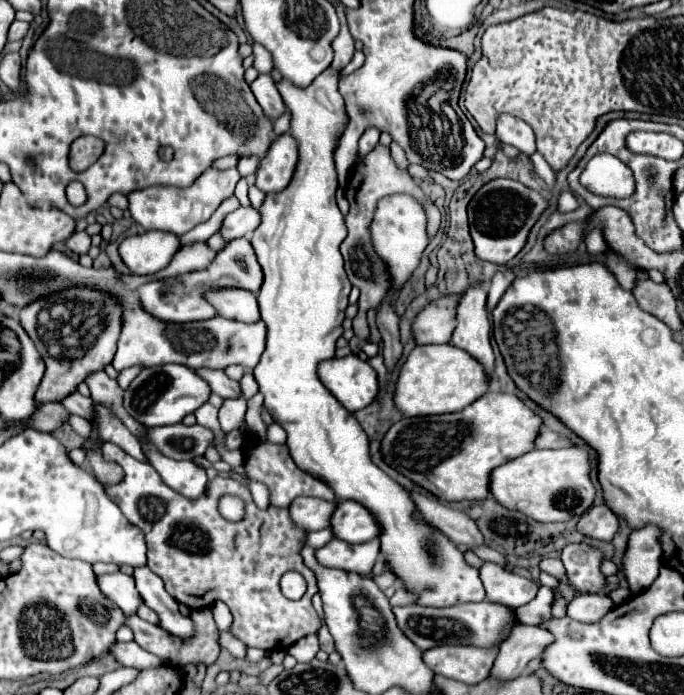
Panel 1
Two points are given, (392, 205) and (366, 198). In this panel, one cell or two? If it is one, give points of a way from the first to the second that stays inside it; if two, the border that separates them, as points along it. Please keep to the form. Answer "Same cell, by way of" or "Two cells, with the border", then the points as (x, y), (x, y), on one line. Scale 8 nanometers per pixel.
Two cells, with the border (373, 241), (372, 237), (370, 237), (370, 223), (373, 221), (377, 204), (388, 195), (408, 194), (420, 201), (426, 212), (426, 227)

